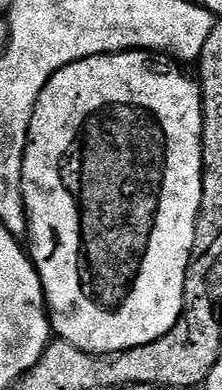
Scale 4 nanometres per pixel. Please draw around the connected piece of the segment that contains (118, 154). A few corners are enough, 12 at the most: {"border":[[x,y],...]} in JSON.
{"border":[[138,50],[49,78],[23,159],[52,333],[183,313],[203,94]]}

